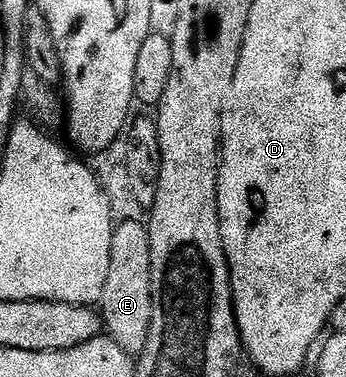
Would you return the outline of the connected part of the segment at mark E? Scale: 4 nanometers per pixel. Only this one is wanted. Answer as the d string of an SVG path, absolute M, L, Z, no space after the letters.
M142 221L116 225L109 252L109 276L101 299L101 317L106 337L132 356L142 354L149 344L149 328L153 320L151 291L151 232Z

